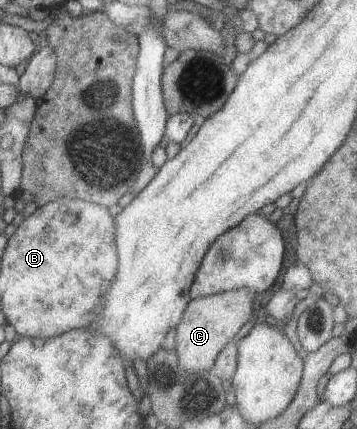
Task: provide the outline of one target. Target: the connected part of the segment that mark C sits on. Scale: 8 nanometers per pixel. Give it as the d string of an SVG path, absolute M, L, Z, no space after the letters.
M241 287L211 296L190 299L181 324L176 326L175 350L178 363L189 373L210 371L217 355L227 346L241 327L252 317L254 293Z

